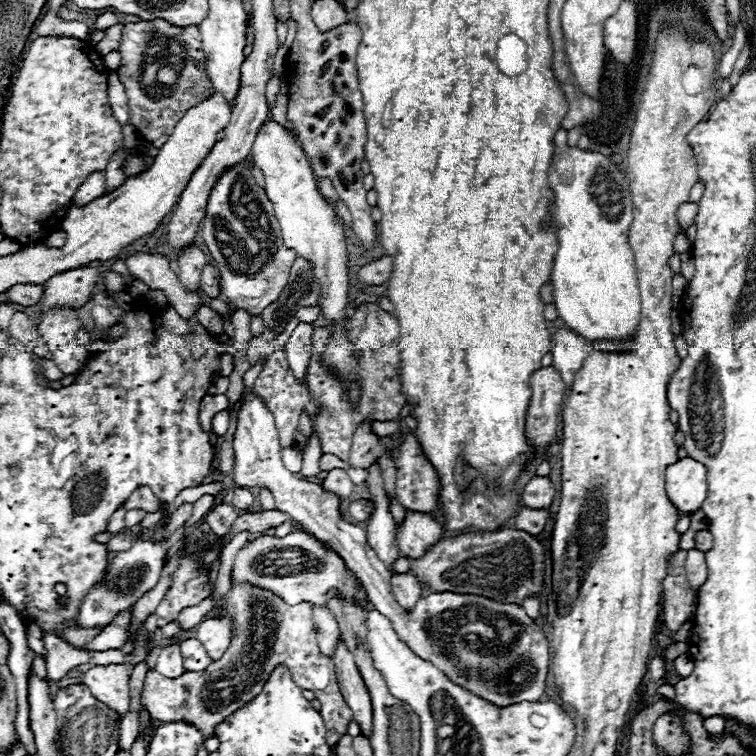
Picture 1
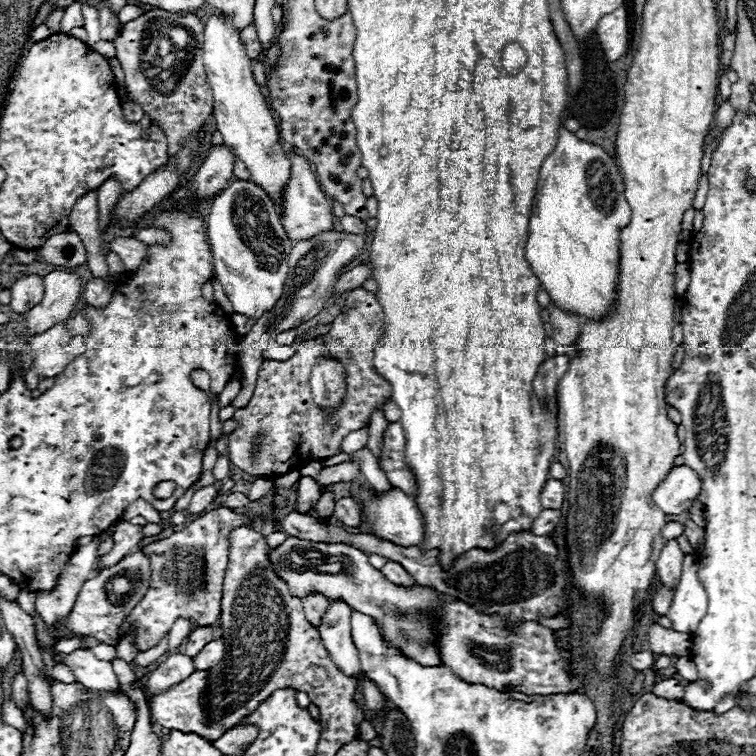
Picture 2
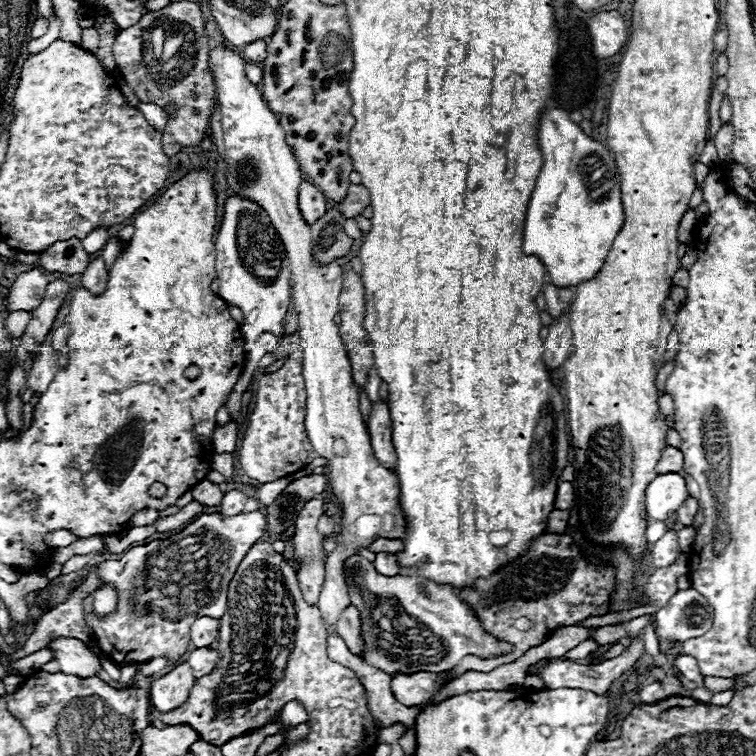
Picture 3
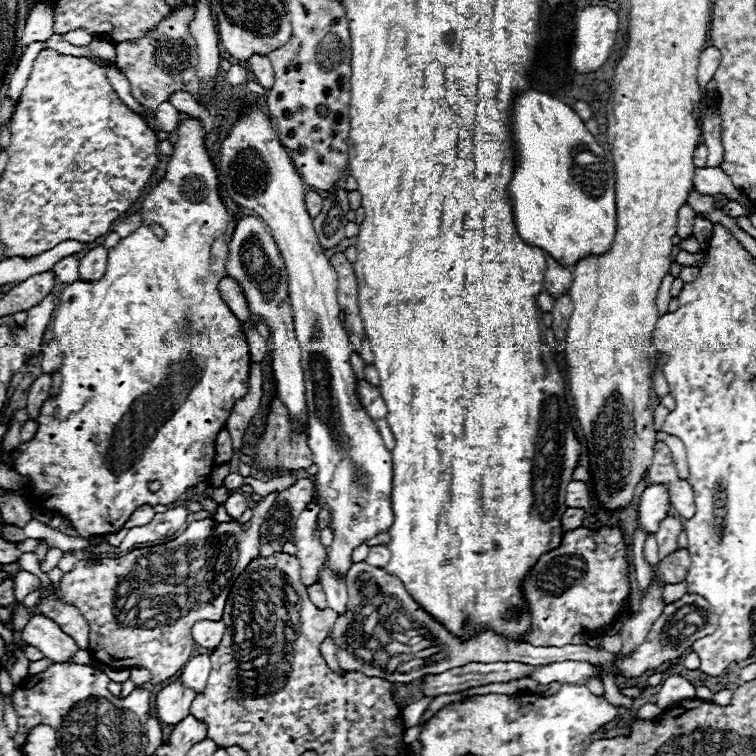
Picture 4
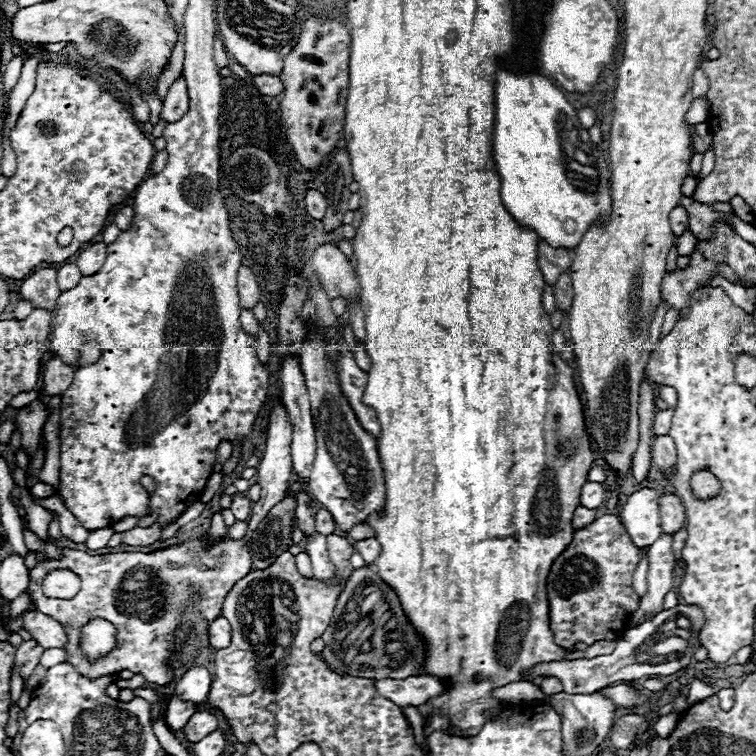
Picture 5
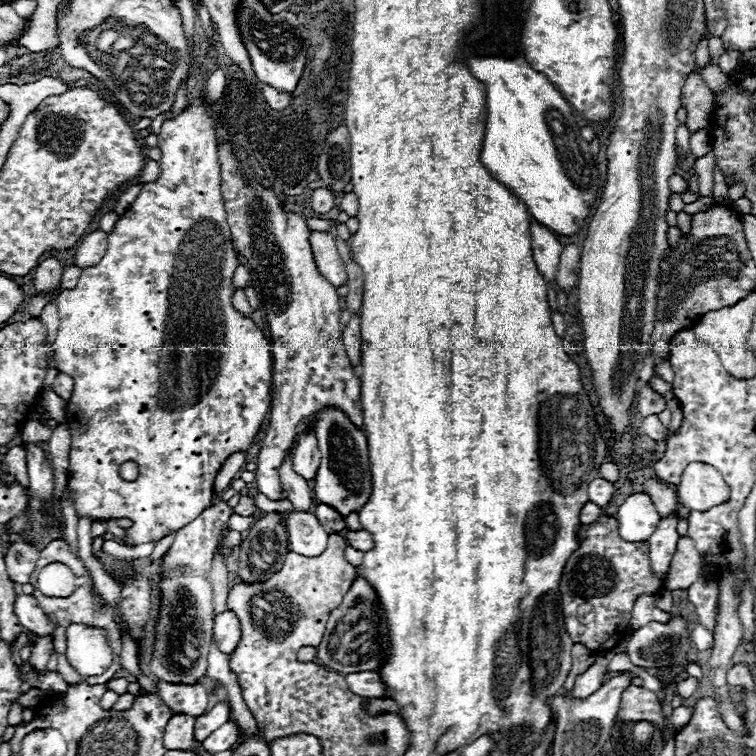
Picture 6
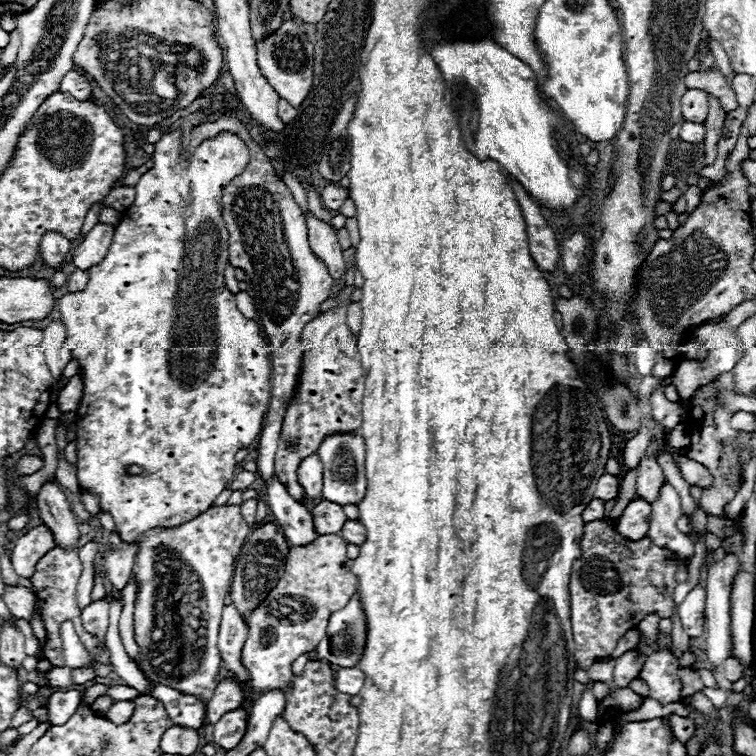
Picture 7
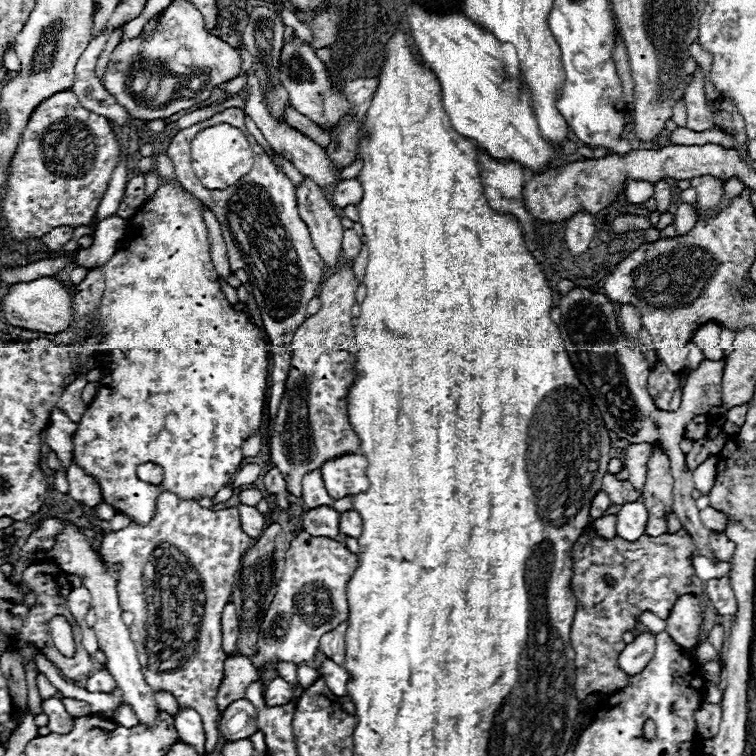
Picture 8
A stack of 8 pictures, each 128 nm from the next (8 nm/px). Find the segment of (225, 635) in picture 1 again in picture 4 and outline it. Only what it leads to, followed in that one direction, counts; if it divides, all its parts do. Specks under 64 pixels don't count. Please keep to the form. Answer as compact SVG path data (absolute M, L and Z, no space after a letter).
M198 654L198 656L194 656L186 662L180 676L182 676L182 680L188 688L192 688L196 692L202 692L206 688L206 680L208 680L210 670L212 670L210 656L208 654Z

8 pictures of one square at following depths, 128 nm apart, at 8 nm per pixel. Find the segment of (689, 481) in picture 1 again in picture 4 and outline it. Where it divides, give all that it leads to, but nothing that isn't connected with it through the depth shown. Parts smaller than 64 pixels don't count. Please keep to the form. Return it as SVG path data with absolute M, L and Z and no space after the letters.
M650 484L644 488L638 506L638 522L646 532L656 532L660 522L670 514L670 494L666 484Z

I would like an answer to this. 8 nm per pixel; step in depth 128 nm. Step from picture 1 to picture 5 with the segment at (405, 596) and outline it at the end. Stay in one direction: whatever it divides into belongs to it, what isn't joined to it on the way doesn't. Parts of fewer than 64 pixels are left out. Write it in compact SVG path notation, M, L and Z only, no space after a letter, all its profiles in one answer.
M376 538L352 542L352 546L354 546L354 550L356 550L358 554L362 554L362 558L364 558L366 564L372 564L372 562L380 556L380 552L382 552L382 548L380 548L380 544L378 544Z

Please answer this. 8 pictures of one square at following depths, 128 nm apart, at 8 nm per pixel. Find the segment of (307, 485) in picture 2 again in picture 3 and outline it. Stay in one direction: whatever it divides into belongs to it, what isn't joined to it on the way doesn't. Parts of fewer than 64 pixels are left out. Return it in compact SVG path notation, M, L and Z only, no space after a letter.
M312 498L304 504L304 508L296 516L296 534L292 540L294 558L302 566L298 572L302 596L306 596L306 602L314 606L318 604L322 592L324 562L326 562L326 552L320 546L320 534L316 530L322 506L324 502L320 498Z

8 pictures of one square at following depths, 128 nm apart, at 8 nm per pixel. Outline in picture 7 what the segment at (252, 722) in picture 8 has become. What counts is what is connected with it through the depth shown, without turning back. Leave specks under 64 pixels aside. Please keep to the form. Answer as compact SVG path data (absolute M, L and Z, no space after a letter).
M232 710L228 714L222 716L222 720L216 722L214 730L212 730L212 742L224 750L230 750L234 746L238 746L238 742L242 740L242 736L246 734L246 710Z

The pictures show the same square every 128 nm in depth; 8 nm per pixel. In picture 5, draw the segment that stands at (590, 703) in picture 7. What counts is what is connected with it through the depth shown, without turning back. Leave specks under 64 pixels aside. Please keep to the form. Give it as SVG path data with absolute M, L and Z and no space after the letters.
M678 604L670 610L662 610L658 616L654 616L654 620L648 620L644 622L642 626L638 628L632 628L632 630L626 630L624 636L618 640L618 648L614 650L614 654L606 654L606 656L596 656L596 658L578 658L578 660L562 660L562 662L550 662L550 664L536 664L530 672L524 674L524 680L526 682L536 682L538 678L558 678L564 686L564 692L570 692L570 694L590 694L590 692L596 692L600 688L606 688L614 682L634 682L634 680L640 680L644 676L668 676L668 674L674 674L678 672L680 668L686 668L690 664L690 658L692 658L692 652L694 652L694 646L690 646L684 654L680 654L680 658L676 660L670 660L670 662L660 662L660 664L640 664L636 660L636 650L644 644L644 640L648 640L660 624L664 624L666 620L670 618L676 618L678 614L686 614L690 618L690 622L694 622L694 630L696 630L696 636L698 632L704 628L706 620L704 620L704 612L702 608L698 606L690 606L690 604Z

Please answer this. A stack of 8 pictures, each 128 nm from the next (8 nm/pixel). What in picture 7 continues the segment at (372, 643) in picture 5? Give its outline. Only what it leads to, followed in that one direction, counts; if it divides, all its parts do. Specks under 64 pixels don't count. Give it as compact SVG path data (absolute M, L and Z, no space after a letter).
M354 594L342 610L330 616L326 636L314 652L324 662L330 662L340 668L354 668L362 658L366 636L368 622L358 594Z

